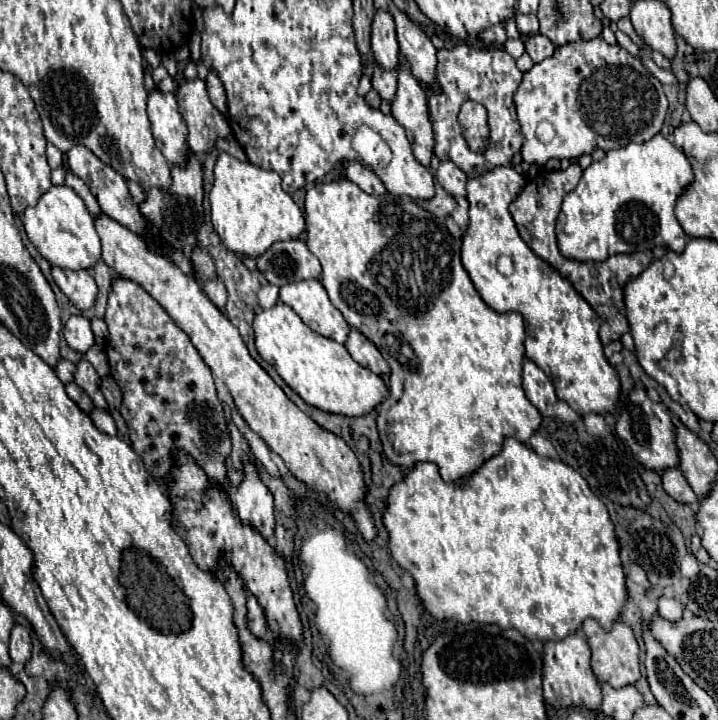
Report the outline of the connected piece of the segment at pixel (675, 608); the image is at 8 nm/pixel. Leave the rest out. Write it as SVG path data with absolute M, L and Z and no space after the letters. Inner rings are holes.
M662 596L658 600L658 614L670 622L676 622L682 618L684 606L678 600L671 600Z

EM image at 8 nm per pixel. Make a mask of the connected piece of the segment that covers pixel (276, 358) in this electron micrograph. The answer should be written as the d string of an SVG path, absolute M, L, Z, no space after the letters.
M284 302L256 312L254 334L258 354L272 364L282 380L310 406L344 416L364 416L388 396L388 388L380 376L354 362L342 344L312 332Z

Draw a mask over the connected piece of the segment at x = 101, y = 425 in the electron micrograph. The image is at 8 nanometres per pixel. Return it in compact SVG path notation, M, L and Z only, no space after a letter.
M94 406L94 410L90 412L90 418L92 418L94 426L96 426L100 432L110 434L110 436L116 436L116 424L114 424L112 416L110 416L106 410L102 410L102 408Z

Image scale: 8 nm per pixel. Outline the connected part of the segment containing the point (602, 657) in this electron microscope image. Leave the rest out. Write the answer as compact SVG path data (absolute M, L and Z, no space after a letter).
M588 618L582 624L582 632L588 638L588 644L592 648L592 670L596 680L602 684L610 684L612 688L624 688L630 684L636 684L640 680L640 662L638 662L638 642L634 638L634 632L628 624L622 620L616 620L610 630L604 630L596 620Z

